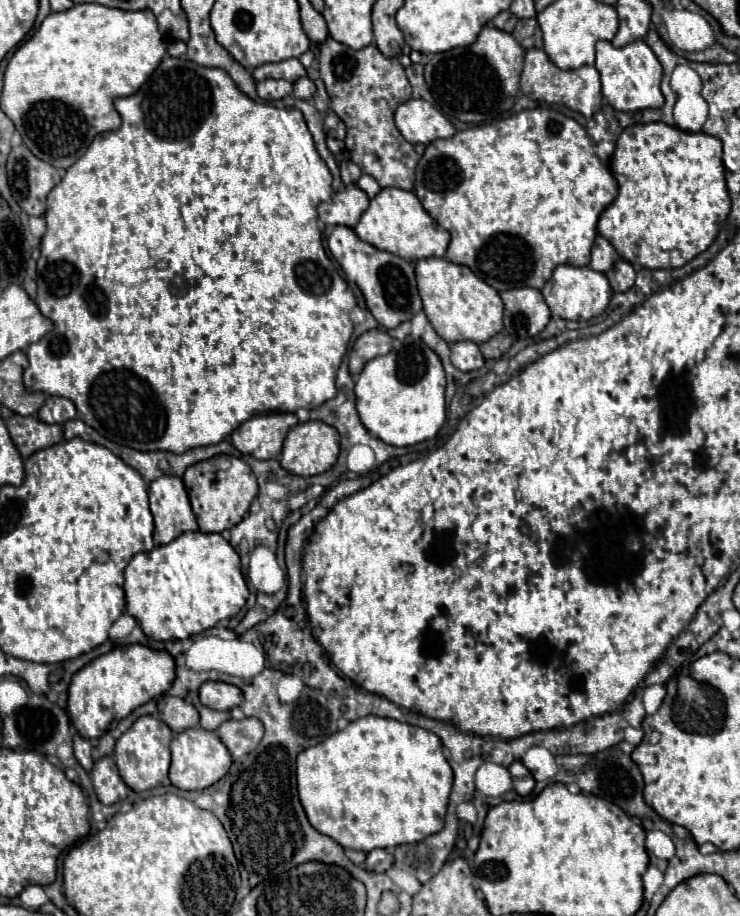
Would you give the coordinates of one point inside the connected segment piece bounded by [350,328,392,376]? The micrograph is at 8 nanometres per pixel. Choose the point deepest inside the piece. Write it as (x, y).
(376, 342)

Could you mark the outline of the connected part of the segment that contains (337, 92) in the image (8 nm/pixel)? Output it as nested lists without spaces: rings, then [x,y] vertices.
[[[328,36],[320,44],[318,62],[320,76],[330,96],[330,108],[348,128],[346,148],[350,160],[354,160],[362,172],[374,176],[382,188],[396,186],[412,190],[418,154],[394,124],[394,110],[412,96],[412,88],[398,58],[384,56],[376,44],[354,50]]]

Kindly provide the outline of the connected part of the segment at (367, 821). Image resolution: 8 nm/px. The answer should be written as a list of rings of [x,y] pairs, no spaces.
[[[380,716],[358,718],[324,742],[302,750],[296,762],[296,776],[298,798],[306,808],[304,812],[310,824],[318,832],[336,840],[342,848],[360,852],[412,844],[440,832],[452,788],[452,768],[442,754],[442,742],[438,736],[420,726]]]

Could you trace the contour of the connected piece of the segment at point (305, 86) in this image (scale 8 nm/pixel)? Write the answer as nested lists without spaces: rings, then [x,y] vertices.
[[[302,76],[302,78],[298,78],[296,82],[294,82],[294,98],[302,98],[302,100],[310,100],[312,96],[314,96],[314,92],[316,92],[316,86],[314,86],[314,82],[308,78],[308,76]]]

